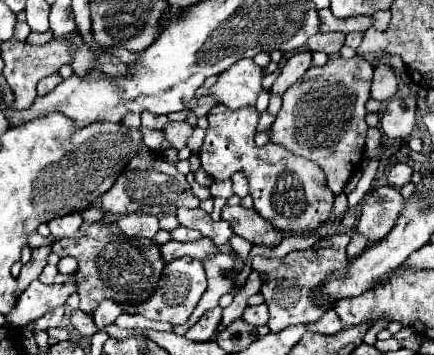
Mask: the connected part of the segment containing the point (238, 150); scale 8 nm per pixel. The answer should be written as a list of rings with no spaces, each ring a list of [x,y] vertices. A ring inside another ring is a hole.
[[[217,103],[209,115],[209,129],[205,133],[203,147],[199,151],[201,167],[213,179],[229,179],[233,173],[241,171],[249,181],[249,195],[253,197],[255,211],[269,219],[277,229],[289,233],[311,233],[321,227],[331,211],[335,195],[325,185],[325,173],[321,167],[313,165],[303,157],[289,153],[277,143],[267,143],[265,147],[255,145],[257,107],[245,107],[229,111],[225,105]]]

